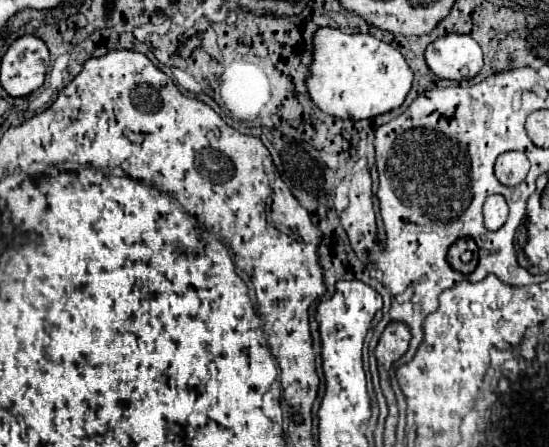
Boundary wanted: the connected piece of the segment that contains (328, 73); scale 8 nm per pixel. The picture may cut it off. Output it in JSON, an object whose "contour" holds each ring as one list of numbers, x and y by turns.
{"contour":[[321,27,313,35,313,61,305,79,311,101,325,113,339,119,371,119,401,107,411,91,413,73,403,55,375,39,373,35,343,33,333,27]]}

